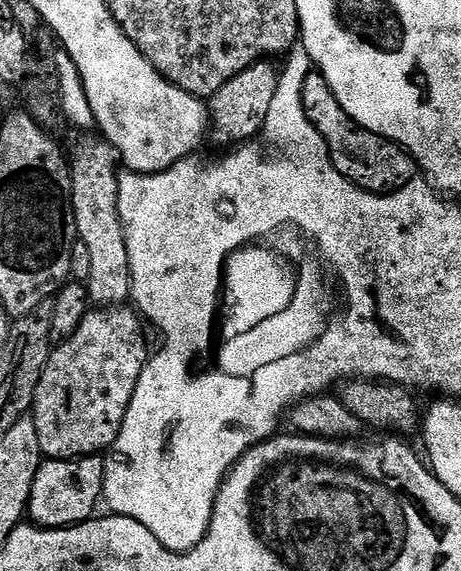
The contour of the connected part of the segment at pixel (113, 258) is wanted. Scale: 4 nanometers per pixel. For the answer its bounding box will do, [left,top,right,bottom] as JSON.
[70,135,132,308]

